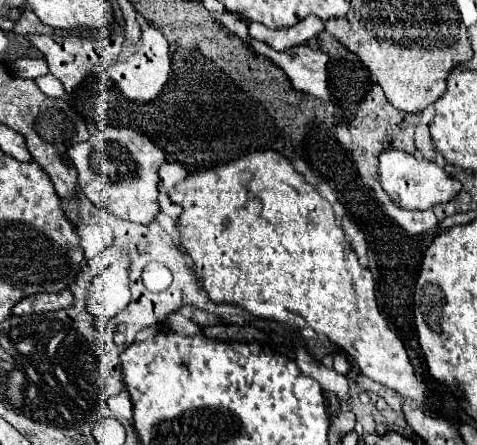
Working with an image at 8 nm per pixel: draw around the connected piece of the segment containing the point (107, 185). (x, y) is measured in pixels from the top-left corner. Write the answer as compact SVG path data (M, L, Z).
M105 125L99 127L99 133L91 135L85 143L73 145L67 153L77 167L81 193L85 193L97 207L133 223L151 223L155 219L159 213L157 171L165 155L141 131Z

